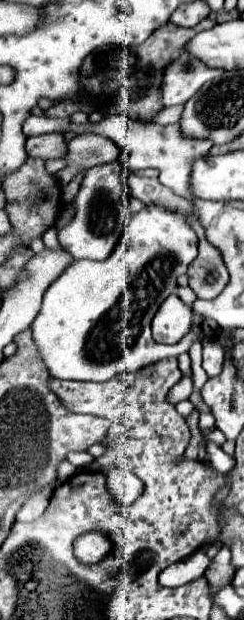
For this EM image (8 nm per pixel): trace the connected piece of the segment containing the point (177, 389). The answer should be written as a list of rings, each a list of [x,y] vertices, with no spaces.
[[[193,373],[185,375],[171,391],[169,391],[169,401],[171,403],[179,403],[183,399],[189,399],[189,395],[193,393]]]

